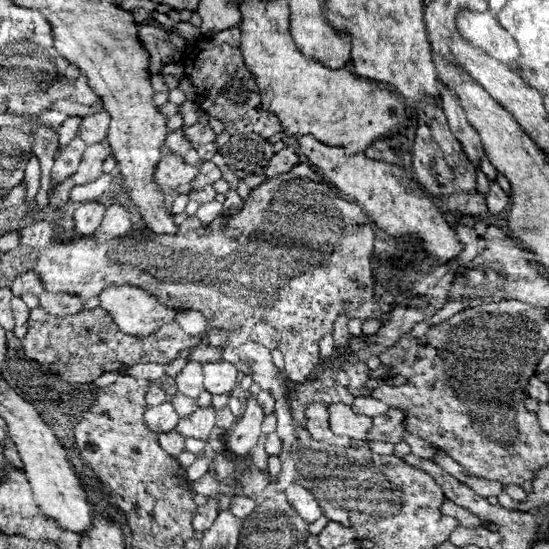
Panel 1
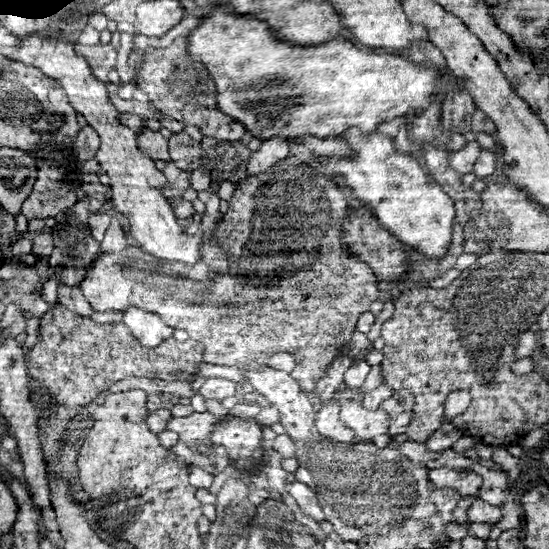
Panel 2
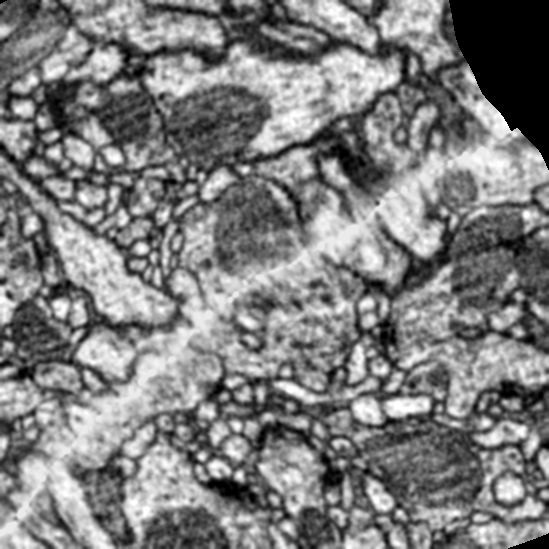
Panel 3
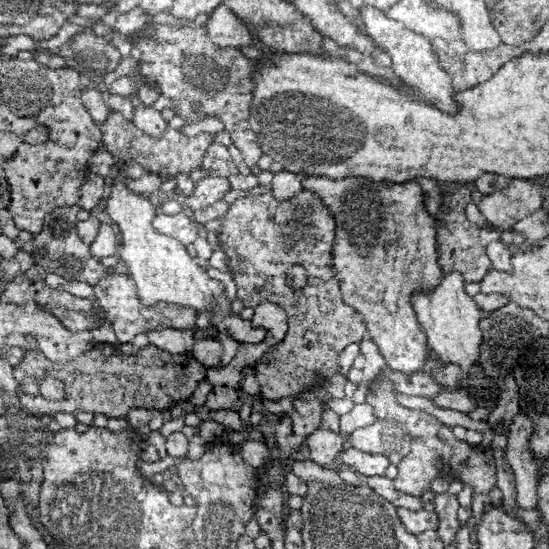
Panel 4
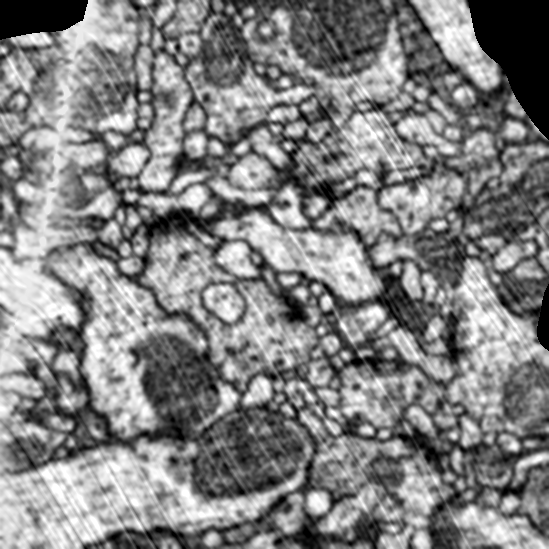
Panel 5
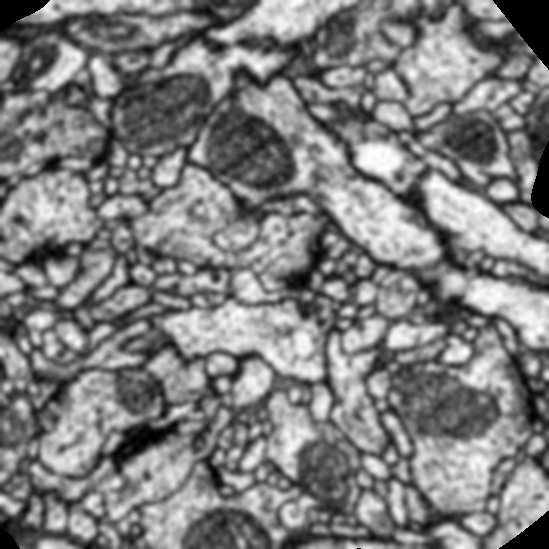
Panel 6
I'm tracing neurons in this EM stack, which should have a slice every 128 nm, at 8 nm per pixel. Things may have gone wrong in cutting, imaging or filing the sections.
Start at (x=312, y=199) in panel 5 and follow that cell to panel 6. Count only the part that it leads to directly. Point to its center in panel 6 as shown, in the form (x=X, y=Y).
(x=218, y=364)

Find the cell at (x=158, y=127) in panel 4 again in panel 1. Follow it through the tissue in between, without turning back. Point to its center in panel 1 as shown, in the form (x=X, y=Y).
(x=177, y=141)

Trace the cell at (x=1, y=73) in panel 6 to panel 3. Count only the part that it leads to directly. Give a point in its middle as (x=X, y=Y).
(x=73, y=49)

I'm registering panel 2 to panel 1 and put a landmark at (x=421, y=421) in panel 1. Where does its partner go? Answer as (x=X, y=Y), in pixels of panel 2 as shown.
(x=427, y=396)

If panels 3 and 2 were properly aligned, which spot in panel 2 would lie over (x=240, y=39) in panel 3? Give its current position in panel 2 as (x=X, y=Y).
(x=345, y=20)

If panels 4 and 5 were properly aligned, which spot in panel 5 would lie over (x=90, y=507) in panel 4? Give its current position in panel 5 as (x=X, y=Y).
(x=344, y=36)

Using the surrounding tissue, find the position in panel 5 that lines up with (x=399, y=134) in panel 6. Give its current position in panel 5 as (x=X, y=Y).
(x=31, y=357)

